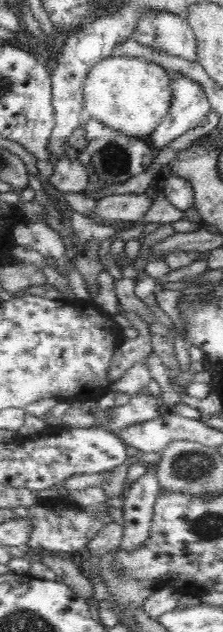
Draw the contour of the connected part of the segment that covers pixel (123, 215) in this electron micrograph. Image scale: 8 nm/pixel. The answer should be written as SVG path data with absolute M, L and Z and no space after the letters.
M110 194L97 200L92 220L102 222L139 221L151 207L152 197L140 194Z

